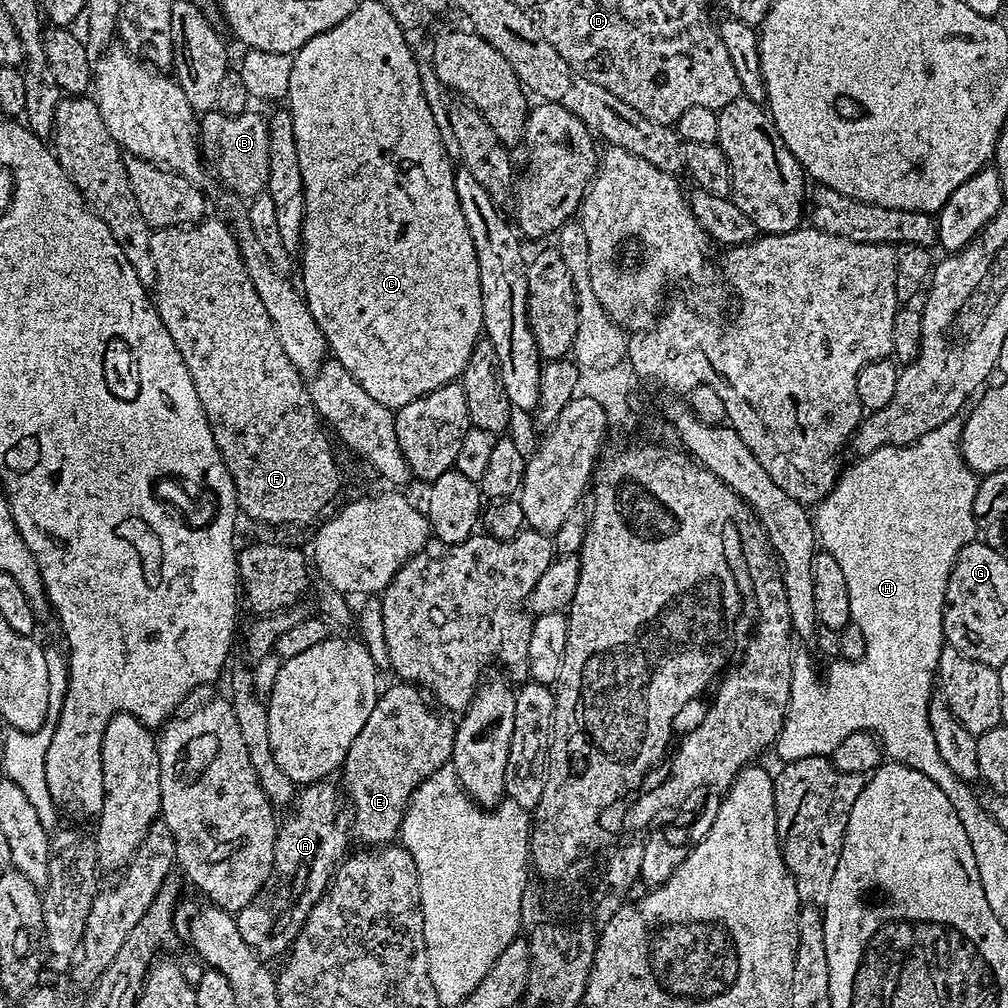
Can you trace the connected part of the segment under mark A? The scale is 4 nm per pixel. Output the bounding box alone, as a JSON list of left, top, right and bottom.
[235,778,350,962]

